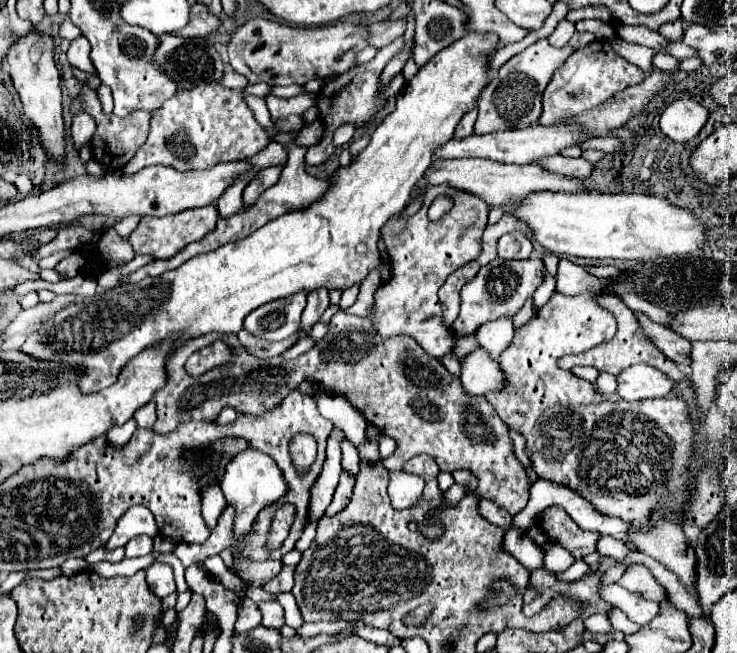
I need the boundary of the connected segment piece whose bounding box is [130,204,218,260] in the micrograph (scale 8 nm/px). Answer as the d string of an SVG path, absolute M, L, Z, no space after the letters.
M214 204L204 206L204 208L194 208L194 210L184 210L174 216L164 216L164 218L154 218L154 216L144 216L138 224L138 228L130 236L130 246L134 248L136 254L148 254L156 260L160 258L170 258L178 254L184 246L202 240L210 230L214 230L218 222L218 210Z

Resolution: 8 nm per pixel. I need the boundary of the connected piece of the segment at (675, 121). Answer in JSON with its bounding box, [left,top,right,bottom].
[662,100,708,142]

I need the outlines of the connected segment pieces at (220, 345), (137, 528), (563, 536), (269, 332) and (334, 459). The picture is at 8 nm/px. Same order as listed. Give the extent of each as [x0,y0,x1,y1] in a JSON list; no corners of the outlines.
[[185,340,232,377],[106,506,158,550],[538,506,600,556],[244,292,306,340],[310,428,342,520]]

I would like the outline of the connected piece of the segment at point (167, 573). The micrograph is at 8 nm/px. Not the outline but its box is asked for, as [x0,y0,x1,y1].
[146,564,176,598]

